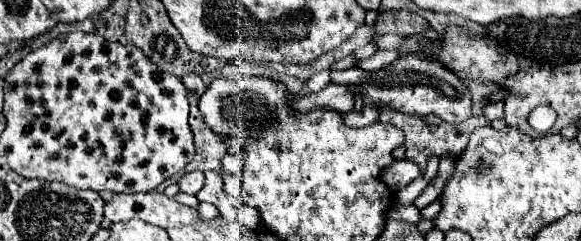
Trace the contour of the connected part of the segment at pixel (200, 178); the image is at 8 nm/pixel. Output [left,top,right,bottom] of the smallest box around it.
[179,171,205,195]

